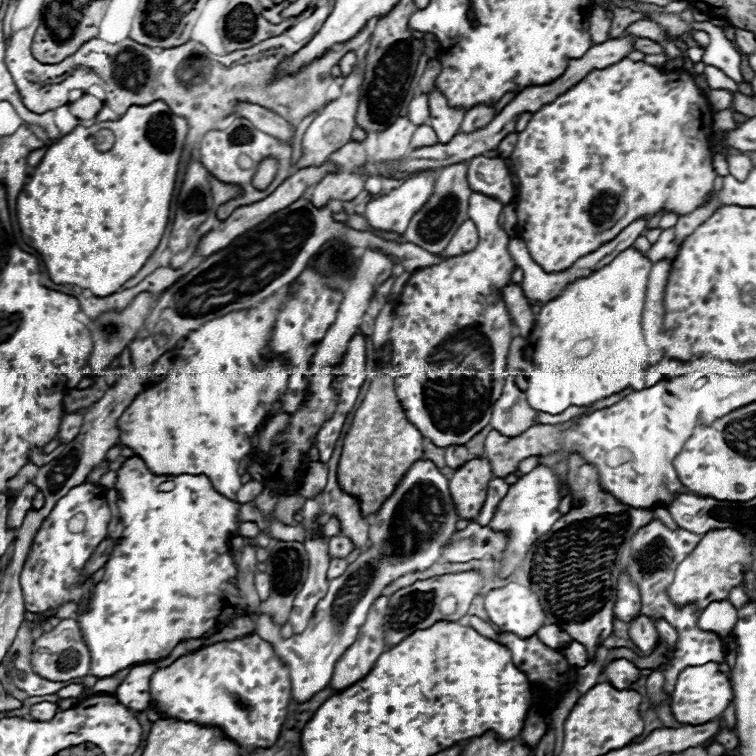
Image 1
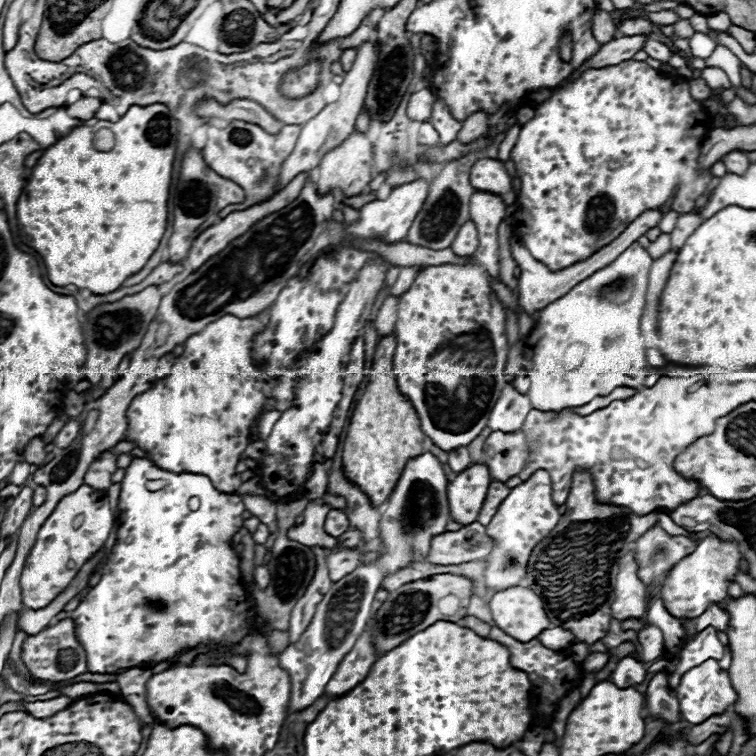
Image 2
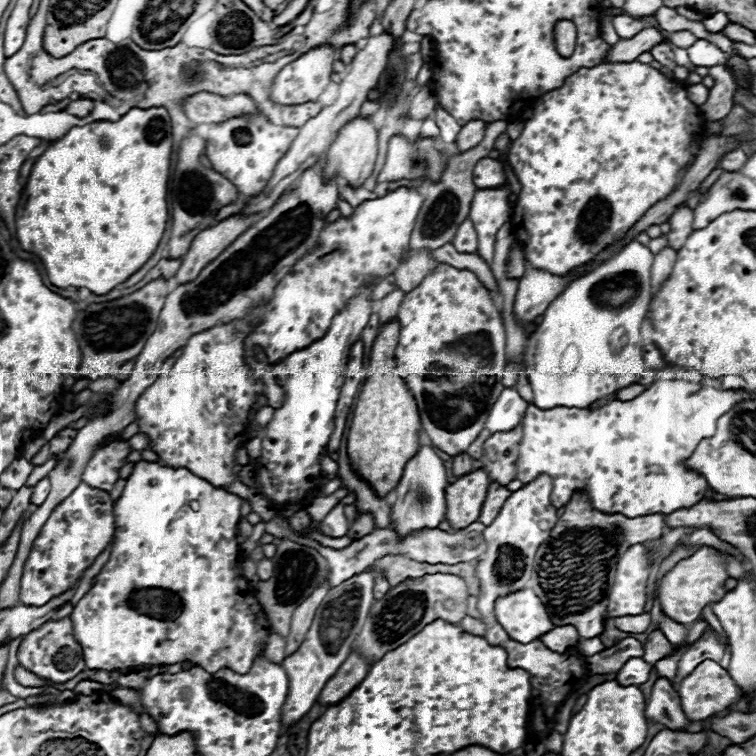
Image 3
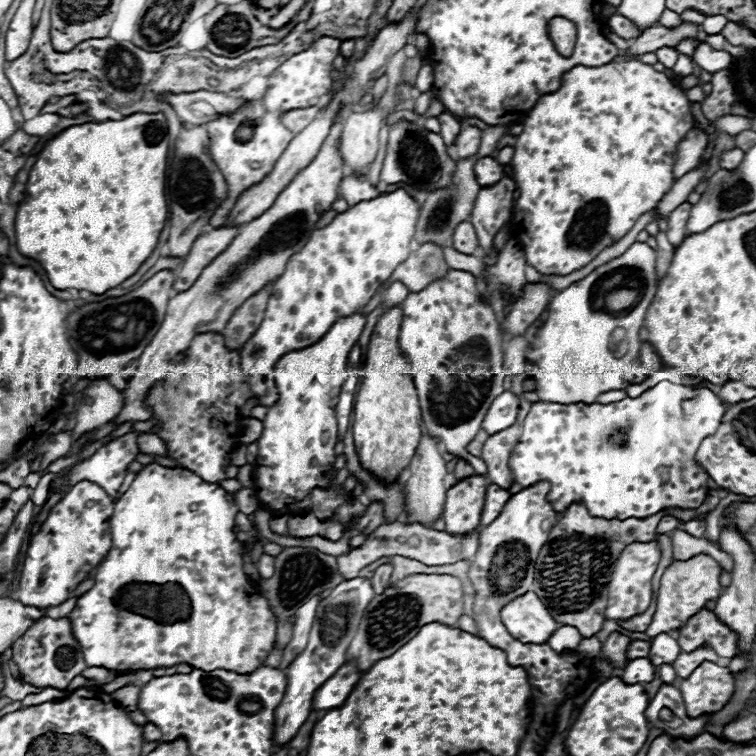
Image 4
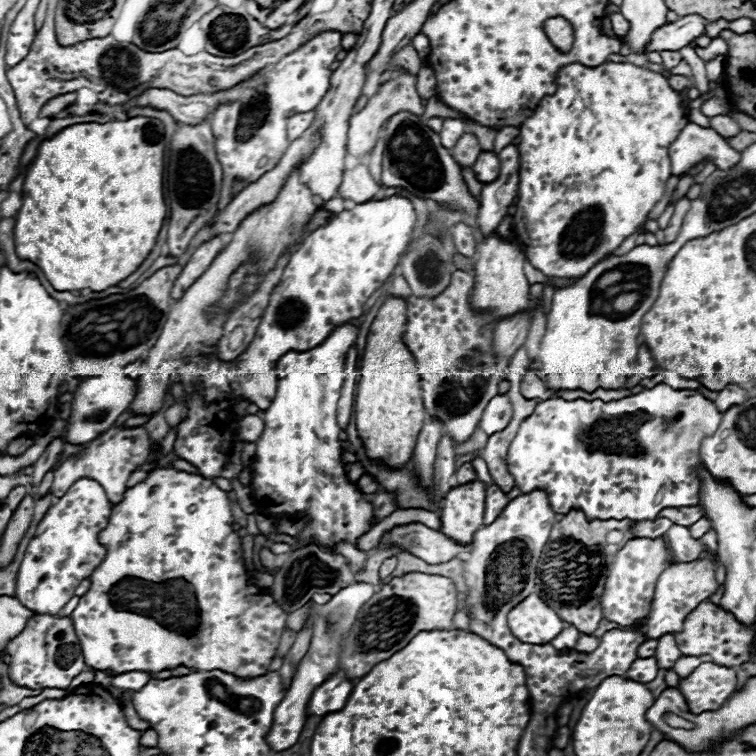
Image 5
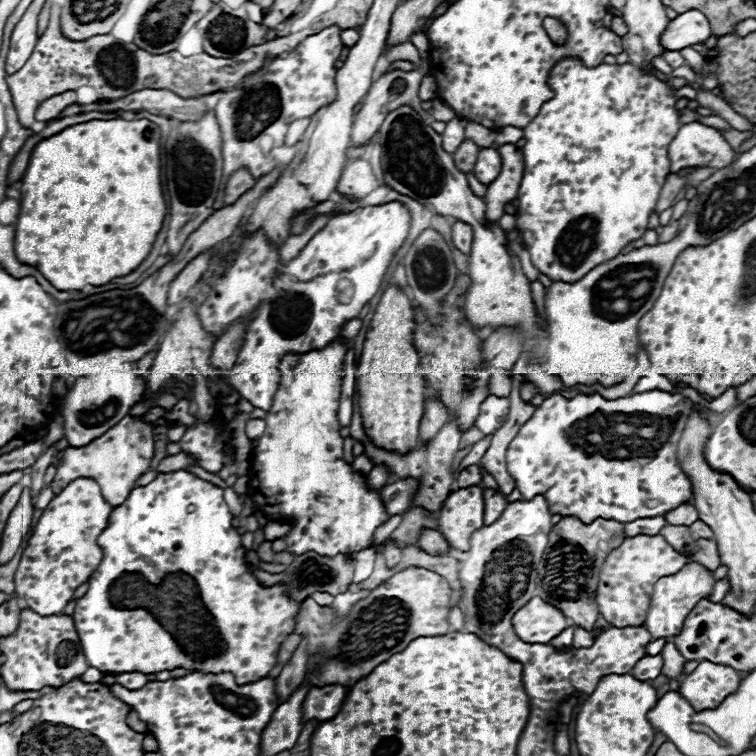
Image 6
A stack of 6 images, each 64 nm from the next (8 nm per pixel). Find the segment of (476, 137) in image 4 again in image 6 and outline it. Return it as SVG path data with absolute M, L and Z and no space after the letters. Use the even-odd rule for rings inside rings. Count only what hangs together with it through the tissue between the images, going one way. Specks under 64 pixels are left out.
M464 140L460 144L460 148L452 156L456 168L460 168L460 172L472 172L474 162L476 162L476 156L478 156L478 150L480 148L472 140Z

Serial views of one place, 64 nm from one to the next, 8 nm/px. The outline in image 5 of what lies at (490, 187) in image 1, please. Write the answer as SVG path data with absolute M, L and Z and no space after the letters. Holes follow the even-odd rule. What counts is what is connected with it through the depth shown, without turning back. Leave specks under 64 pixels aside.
M480 152L480 156L474 162L472 170L476 172L476 178L482 184L494 182L498 178L498 174L500 174L500 160L498 160L496 152Z

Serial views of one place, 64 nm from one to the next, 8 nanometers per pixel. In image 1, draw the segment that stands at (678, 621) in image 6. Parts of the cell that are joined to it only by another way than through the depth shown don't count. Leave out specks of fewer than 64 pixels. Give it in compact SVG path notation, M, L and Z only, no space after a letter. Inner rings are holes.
M734 528L710 530L702 536L696 550L678 564L674 580L668 586L668 596L678 608L686 604L696 604L700 610L704 610L710 602L726 600L728 590L742 584L742 574L750 570L750 566L750 540L746 536L742 536Z

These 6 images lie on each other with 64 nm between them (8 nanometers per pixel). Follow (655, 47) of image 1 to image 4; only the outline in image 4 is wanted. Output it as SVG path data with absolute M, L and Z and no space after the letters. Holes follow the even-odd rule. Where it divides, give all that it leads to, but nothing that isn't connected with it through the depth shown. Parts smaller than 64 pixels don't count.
M660 48L656 56L658 56L658 62L662 62L666 68L672 68L678 60L678 52L674 48Z

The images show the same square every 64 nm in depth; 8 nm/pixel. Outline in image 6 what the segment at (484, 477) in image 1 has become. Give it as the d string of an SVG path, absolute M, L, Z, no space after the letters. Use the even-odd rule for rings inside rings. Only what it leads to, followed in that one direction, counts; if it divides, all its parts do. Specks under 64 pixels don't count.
M462 488L450 492L442 510L438 512L438 530L448 544L460 552L468 550L470 536L484 526L484 498L482 488Z

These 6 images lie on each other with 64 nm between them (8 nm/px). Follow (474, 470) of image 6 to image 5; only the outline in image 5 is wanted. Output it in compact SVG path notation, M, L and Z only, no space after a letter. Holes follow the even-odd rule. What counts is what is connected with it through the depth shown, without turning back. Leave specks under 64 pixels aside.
M464 464L464 466L460 466L460 470L456 470L456 478L458 478L458 484L474 482L474 480L476 480L474 466L472 466L472 464Z

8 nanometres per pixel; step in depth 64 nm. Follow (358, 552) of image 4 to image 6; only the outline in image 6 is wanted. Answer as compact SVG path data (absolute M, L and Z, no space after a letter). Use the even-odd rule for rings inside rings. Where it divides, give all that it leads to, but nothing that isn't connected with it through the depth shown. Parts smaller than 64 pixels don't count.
M424 530L418 544L428 554L446 554L450 550L448 542L444 540L444 536L438 530Z

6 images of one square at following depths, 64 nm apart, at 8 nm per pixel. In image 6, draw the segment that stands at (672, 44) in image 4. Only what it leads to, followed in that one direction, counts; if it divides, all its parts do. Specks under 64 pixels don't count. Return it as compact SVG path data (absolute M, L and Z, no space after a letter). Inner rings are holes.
M688 10L670 20L666 32L662 34L662 46L666 50L682 50L686 46L702 44L712 36L708 18L700 10Z

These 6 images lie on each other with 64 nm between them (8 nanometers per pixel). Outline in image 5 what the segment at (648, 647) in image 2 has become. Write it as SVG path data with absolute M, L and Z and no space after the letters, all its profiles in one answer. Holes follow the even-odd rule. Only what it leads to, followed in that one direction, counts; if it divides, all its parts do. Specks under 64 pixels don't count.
M672 634L658 638L658 648L656 648L654 656L656 656L660 668L664 668L664 670L672 670L674 668L676 660L682 656L682 652L678 650Z

